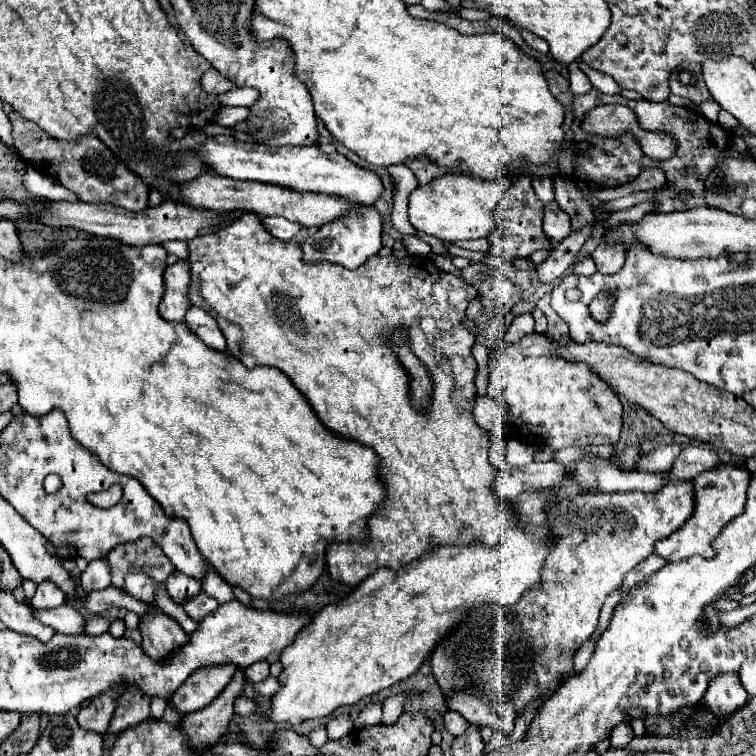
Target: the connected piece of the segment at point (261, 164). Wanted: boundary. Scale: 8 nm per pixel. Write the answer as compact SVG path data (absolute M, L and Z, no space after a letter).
M212 136L202 148L200 154L204 162L214 168L216 174L228 176L234 180L254 180L266 184L286 186L298 192L320 192L320 194L338 194L358 204L372 206L382 194L384 186L378 174L372 170L358 168L342 154L324 154L316 144L308 148L264 148L264 144L240 142L232 136Z

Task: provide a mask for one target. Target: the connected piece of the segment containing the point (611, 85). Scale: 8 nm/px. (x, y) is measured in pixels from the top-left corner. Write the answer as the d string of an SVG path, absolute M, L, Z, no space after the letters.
M580 64L580 68L586 72L586 76L590 78L592 86L594 86L596 90L602 90L604 94L618 94L618 92L620 92L620 86L618 86L608 74L602 74L602 72L598 72L598 70L592 70L592 68L588 68L586 64Z

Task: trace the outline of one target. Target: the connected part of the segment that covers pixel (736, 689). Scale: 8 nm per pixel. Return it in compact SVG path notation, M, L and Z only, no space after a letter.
M732 672L718 674L708 686L708 692L702 700L708 712L716 714L718 718L726 718L748 702L748 694L744 692L744 686L738 680L738 672Z

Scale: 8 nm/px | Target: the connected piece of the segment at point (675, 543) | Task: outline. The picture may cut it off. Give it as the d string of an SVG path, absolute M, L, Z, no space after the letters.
M720 462L720 468L712 468L712 472L702 472L692 480L694 486L694 510L692 516L676 530L672 536L656 542L656 552L664 556L668 562L676 560L686 560L694 554L702 554L704 558L712 558L714 550L710 542L720 534L724 524L734 520L744 512L744 502L746 502L746 490L750 484L752 472L746 468L738 468L726 462Z

